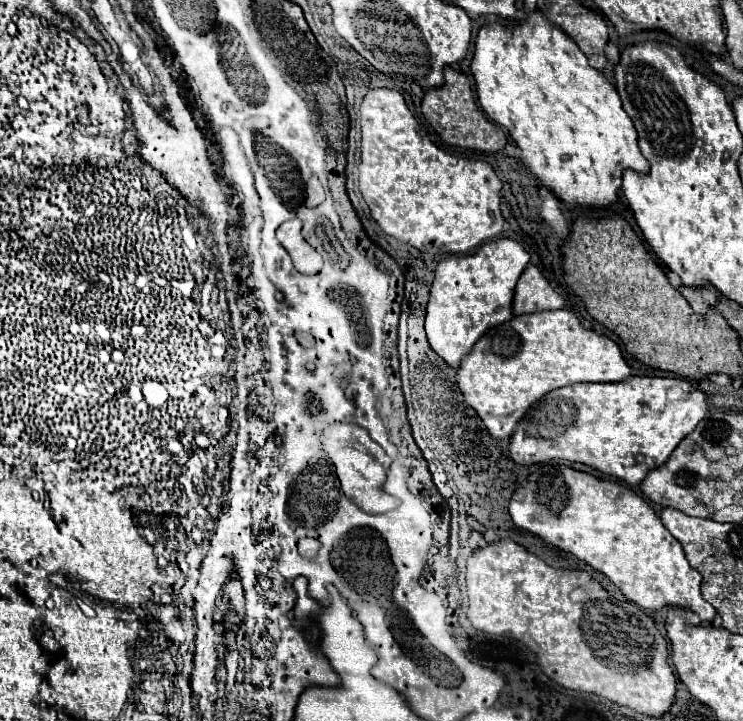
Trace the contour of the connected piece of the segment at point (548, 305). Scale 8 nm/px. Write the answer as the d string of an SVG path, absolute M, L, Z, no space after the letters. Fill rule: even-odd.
M529 265L517 281L513 313L523 315L561 307L565 307L565 299L549 285L549 281L541 275L535 265Z

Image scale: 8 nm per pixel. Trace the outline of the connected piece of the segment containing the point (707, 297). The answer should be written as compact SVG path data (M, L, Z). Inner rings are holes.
M709 283L697 285L697 287L681 285L681 293L689 301L693 311L699 313L699 315L705 315L709 307L717 305L717 289L713 285L709 285Z

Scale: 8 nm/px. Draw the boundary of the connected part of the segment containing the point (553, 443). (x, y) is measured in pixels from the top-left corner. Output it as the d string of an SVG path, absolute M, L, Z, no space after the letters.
M629 377L619 383L575 383L555 389L537 401L511 437L511 457L517 463L531 465L543 461L571 461L589 465L601 473L623 479L629 485L639 485L651 469L665 465L673 449L689 435L707 415L707 395L687 387L681 377Z

